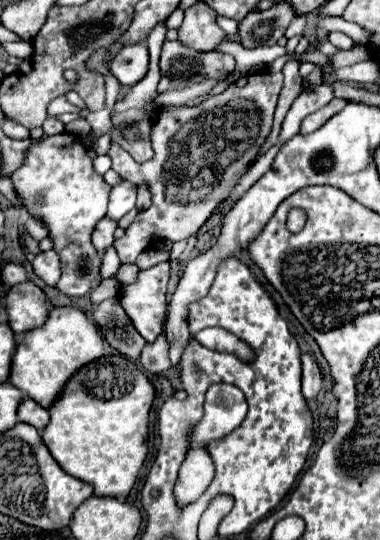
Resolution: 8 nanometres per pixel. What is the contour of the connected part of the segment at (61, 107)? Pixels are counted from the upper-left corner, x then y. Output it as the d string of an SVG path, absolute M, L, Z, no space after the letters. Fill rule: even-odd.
M65 96L55 98L55 100L53 100L53 114L57 116L57 114L65 114L65 112L79 112L79 108L73 106L73 104L69 104Z

